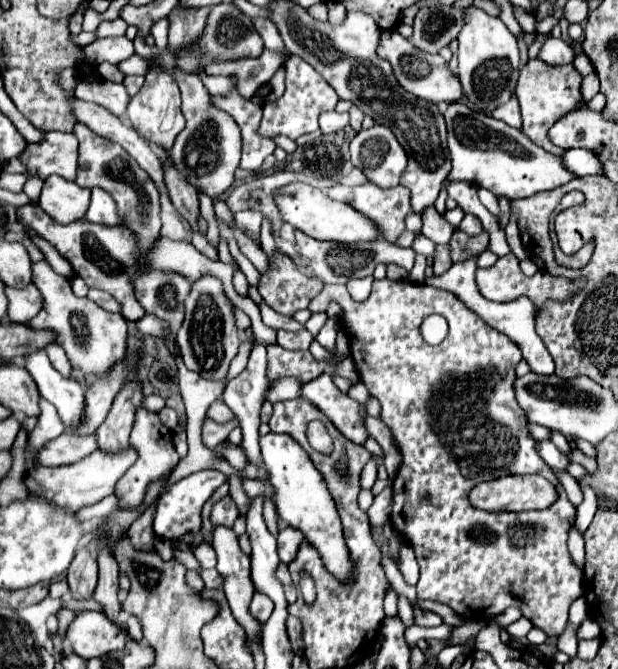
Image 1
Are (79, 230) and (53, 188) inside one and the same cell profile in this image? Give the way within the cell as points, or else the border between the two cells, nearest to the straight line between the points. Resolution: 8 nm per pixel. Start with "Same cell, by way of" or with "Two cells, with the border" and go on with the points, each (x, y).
Two cells, with the border (36, 204), (38, 209), (44, 210), (54, 221), (61, 224), (73, 223), (78, 221), (78, 219), (84, 218)

